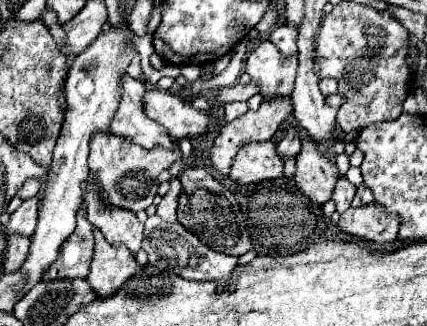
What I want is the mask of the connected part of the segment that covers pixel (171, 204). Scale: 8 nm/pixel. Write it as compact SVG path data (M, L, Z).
M171 179L169 181L169 191L163 195L159 207L157 207L157 215L163 219L163 221L175 221L175 213L177 213L177 197L179 197L179 191L181 191L181 183L177 179Z

